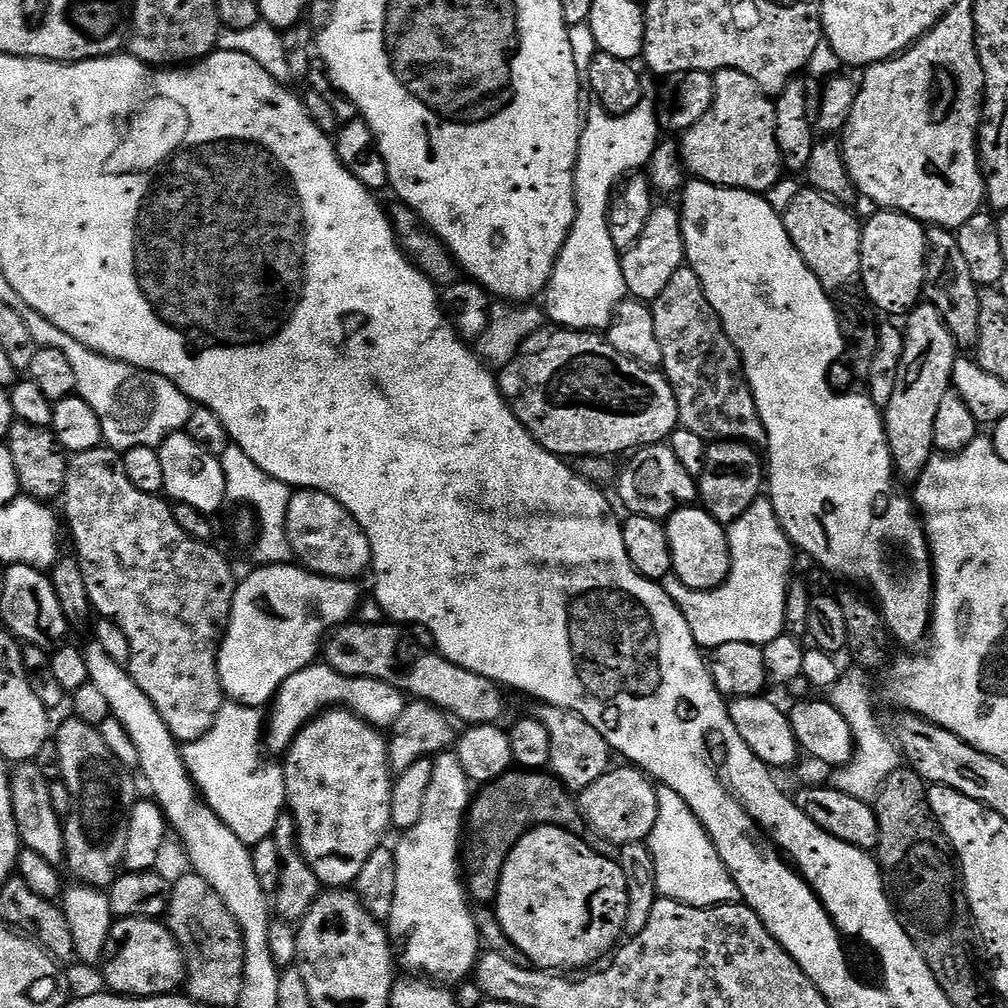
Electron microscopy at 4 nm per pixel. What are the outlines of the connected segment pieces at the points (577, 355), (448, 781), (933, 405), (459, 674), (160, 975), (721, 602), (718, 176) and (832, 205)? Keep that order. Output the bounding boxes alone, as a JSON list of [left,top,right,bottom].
[[498,326,680,458],[386,751,482,982],[882,304,958,482],[322,622,505,725],[104,919,186,996],[662,499,794,650],[679,68,784,194],[782,187,862,290]]

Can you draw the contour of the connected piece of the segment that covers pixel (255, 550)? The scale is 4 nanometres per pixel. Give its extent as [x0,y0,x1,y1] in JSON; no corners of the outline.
[219,446,294,566]

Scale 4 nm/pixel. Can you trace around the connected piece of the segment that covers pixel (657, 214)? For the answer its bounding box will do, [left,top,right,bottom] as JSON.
[620,203,685,302]

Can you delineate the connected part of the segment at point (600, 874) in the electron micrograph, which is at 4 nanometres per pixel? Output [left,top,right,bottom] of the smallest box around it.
[494,826,628,970]

